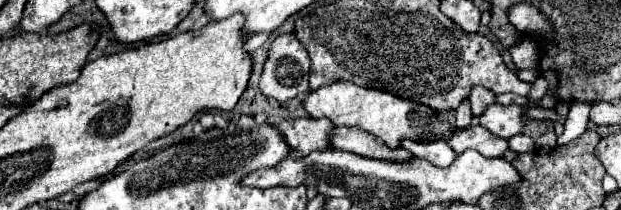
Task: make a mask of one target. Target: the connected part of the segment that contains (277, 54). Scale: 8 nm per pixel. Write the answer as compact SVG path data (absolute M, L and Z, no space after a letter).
M293 33L279 35L269 47L259 87L267 97L289 101L307 91L309 67L309 55L301 41Z

